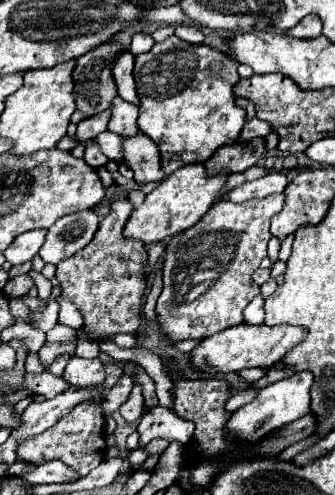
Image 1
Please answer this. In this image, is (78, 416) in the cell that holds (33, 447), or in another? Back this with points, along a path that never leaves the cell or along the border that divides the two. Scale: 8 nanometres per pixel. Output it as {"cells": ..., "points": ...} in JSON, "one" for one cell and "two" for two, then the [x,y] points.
{"cells":"one","points":[[55,433]]}

